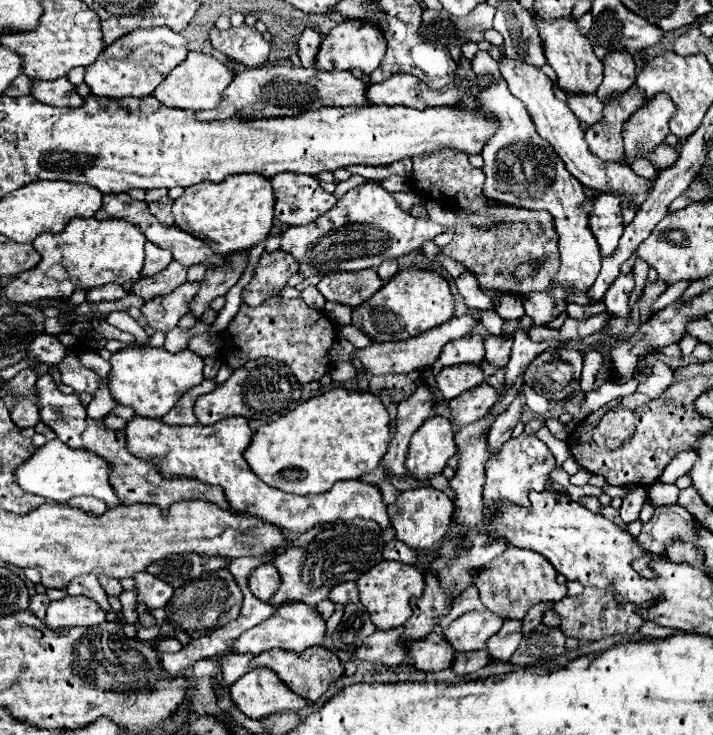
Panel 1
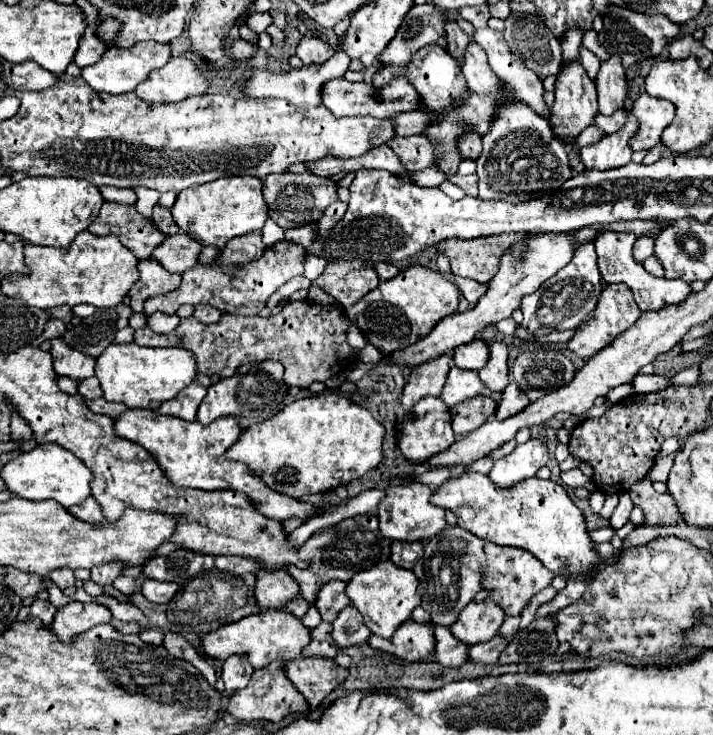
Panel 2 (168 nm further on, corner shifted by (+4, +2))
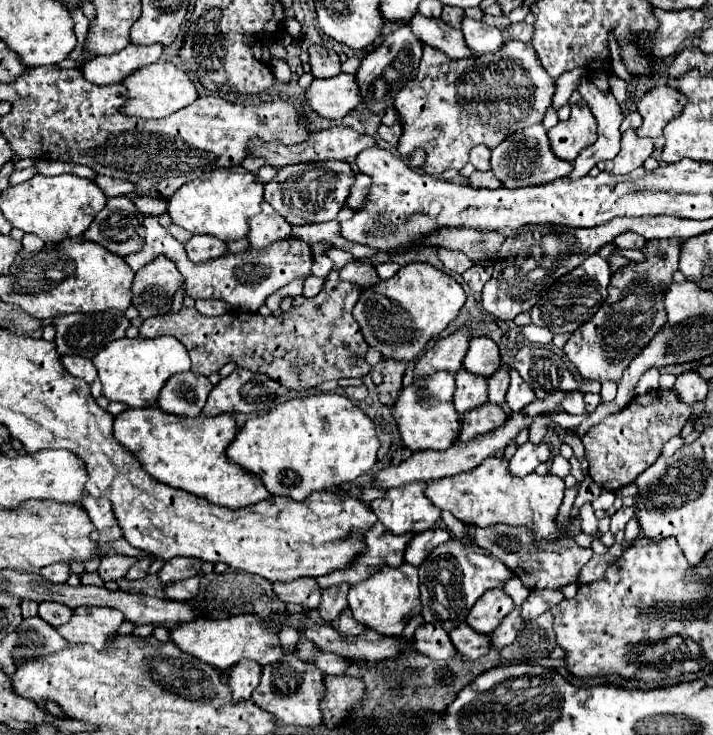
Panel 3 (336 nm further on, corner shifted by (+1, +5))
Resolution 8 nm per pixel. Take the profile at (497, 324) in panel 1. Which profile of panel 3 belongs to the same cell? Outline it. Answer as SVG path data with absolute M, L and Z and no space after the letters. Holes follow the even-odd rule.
M529 324L529 326L525 326L523 328L523 336L527 338L527 340L531 340L531 342L535 342L535 344L549 344L551 342L551 338L553 338L553 332L549 330L549 328L539 328L539 326L533 326L533 324Z

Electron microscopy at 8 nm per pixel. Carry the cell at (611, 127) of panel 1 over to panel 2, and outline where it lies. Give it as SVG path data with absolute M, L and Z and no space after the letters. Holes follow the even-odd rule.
M626 111L626 123L620 131L612 133L612 135L604 135L598 143L582 147L580 155L582 155L582 163L586 169L616 169L622 167L630 161L632 157L632 149L628 145L628 139L636 133L638 121L634 117L632 111Z

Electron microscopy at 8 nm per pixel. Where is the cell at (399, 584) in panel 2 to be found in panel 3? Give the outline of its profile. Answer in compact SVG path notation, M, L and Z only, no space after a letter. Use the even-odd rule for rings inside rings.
M403 564L403 568L385 568L383 572L369 576L367 580L351 586L349 590L349 608L353 618L377 632L387 636L399 636L403 632L409 618L419 614L419 576L417 568L411 564Z

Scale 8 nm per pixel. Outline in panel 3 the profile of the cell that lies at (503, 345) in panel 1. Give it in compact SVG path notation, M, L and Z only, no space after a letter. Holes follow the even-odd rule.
M503 364L499 368L499 372L495 372L495 376L487 378L489 384L489 402L501 406L505 402L505 394L509 388L509 376L507 376L507 366Z

